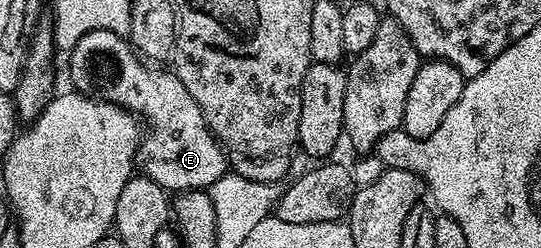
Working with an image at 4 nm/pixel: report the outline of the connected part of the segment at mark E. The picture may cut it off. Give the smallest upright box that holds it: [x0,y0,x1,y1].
[68,31,228,193]

